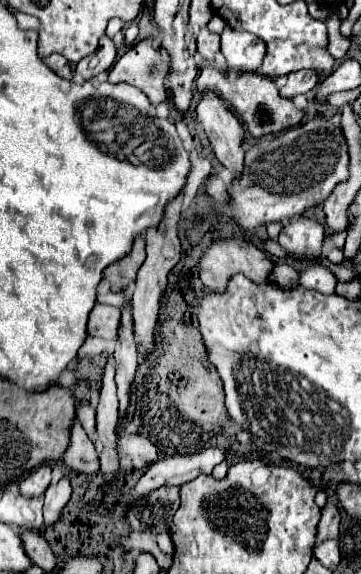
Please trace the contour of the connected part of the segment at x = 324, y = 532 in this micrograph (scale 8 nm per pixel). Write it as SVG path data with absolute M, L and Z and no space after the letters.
M326 503L322 507L322 517L320 517L320 523L318 523L318 539L316 543L322 543L328 539L338 540L339 539L339 527L340 527L340 513L336 509L334 503Z

